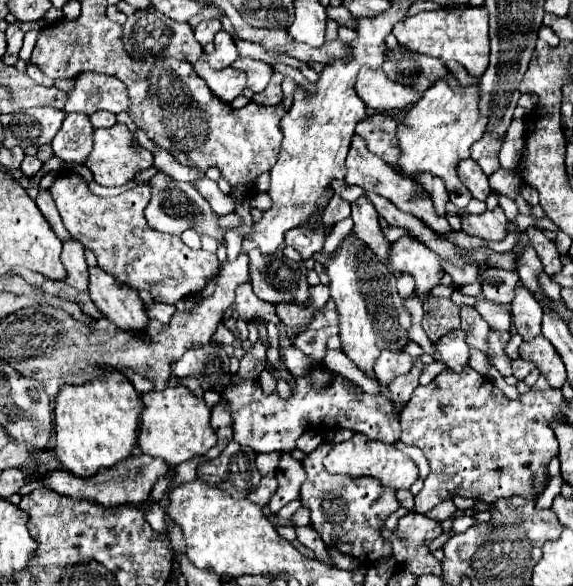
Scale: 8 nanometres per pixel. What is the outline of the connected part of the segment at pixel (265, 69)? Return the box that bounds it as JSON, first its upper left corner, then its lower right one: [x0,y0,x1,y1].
[232,57,272,93]

